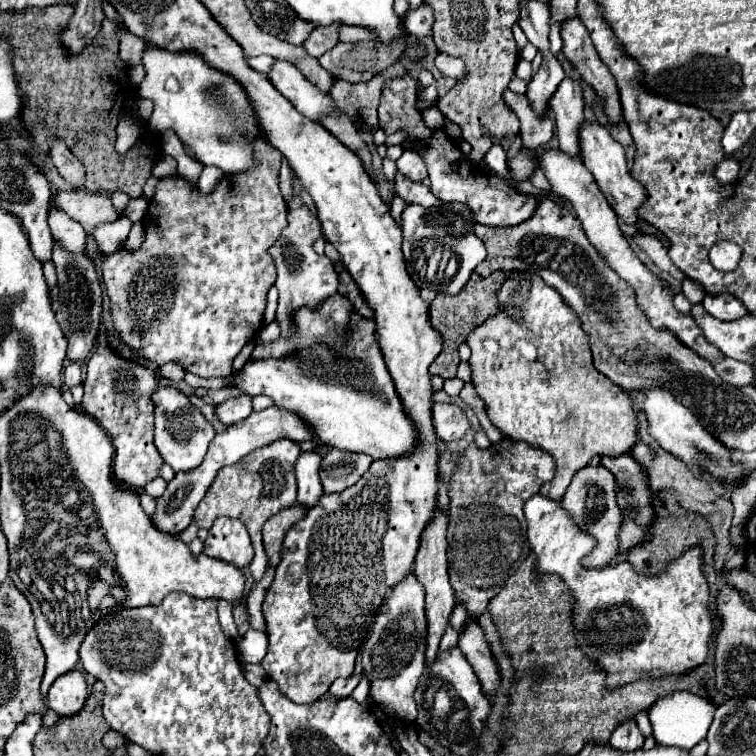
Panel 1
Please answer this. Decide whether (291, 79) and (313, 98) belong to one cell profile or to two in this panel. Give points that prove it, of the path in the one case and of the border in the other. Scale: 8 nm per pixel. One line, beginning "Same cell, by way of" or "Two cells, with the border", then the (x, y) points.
Same cell, by way of (302, 90)

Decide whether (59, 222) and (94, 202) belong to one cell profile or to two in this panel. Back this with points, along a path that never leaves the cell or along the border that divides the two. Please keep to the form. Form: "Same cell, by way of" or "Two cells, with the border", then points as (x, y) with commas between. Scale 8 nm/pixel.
Two cells, with the border (50, 206), (55, 206), (69, 217), (72, 217), (77, 223), (80, 223), (87, 235)

